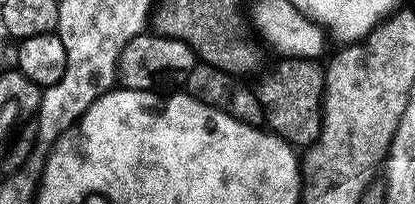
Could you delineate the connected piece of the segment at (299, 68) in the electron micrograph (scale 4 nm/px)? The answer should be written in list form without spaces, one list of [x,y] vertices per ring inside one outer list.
[[[279,58],[279,63],[256,83],[265,126],[287,143],[305,149],[318,139],[322,128],[322,93],[326,90],[323,68],[312,59]]]

